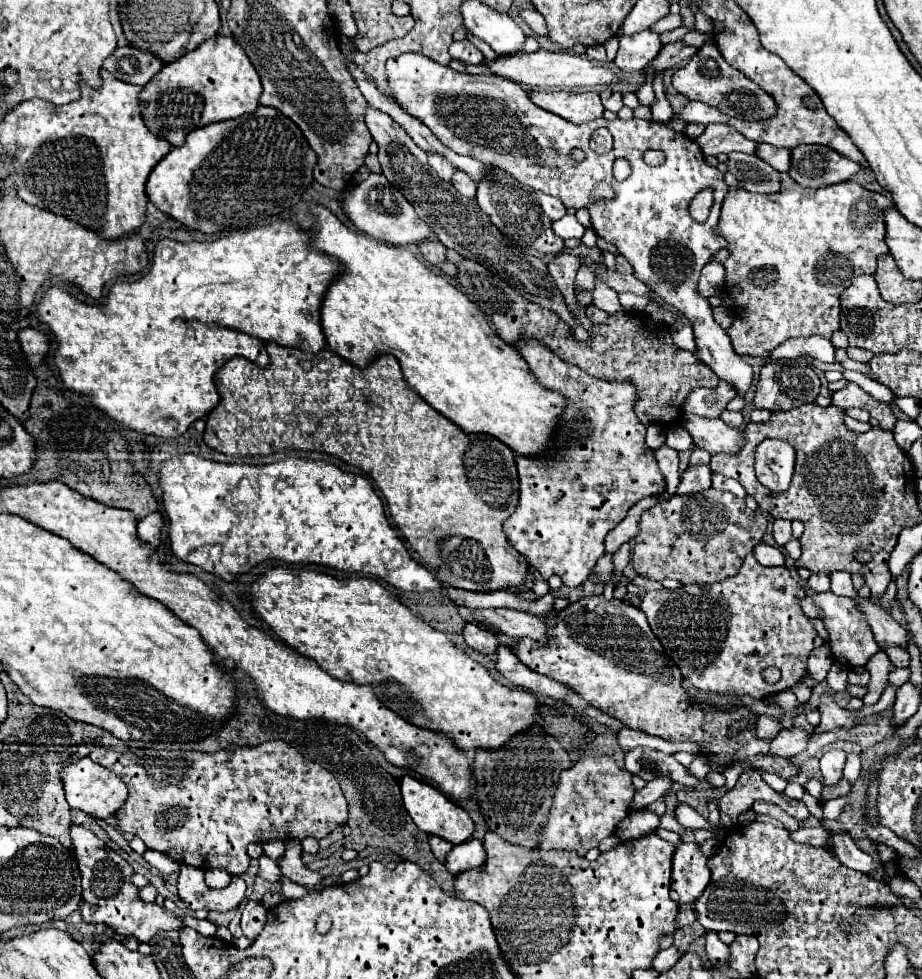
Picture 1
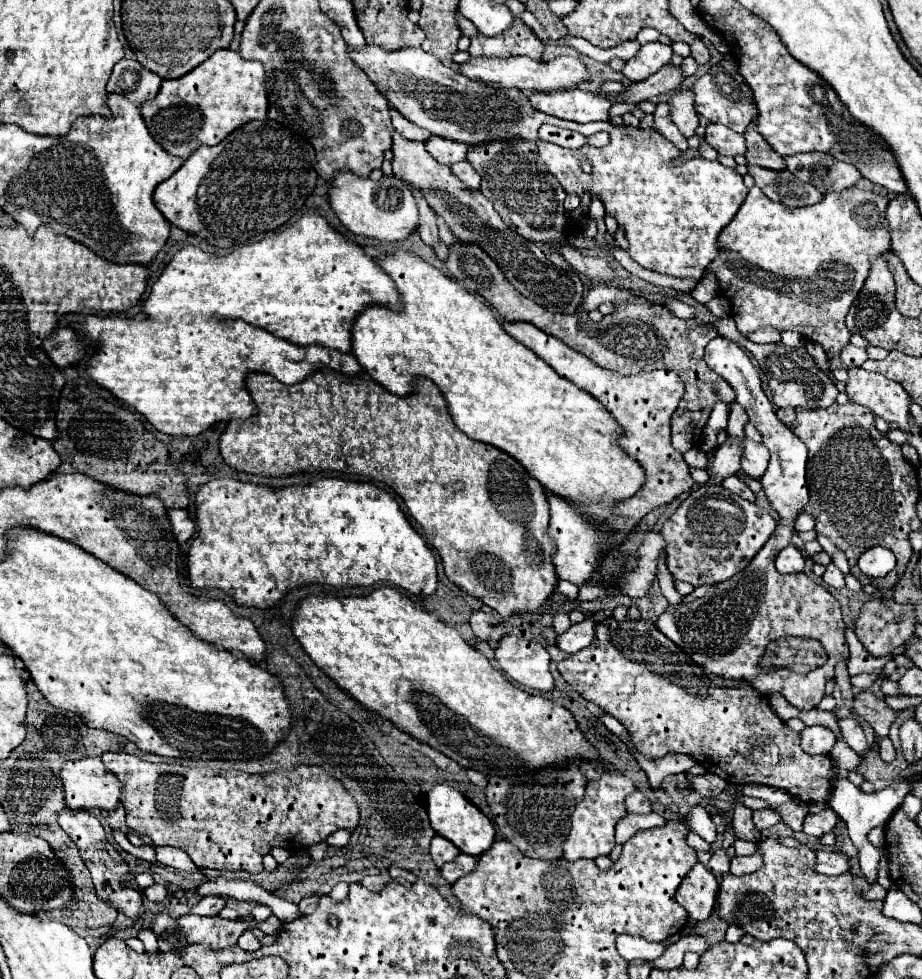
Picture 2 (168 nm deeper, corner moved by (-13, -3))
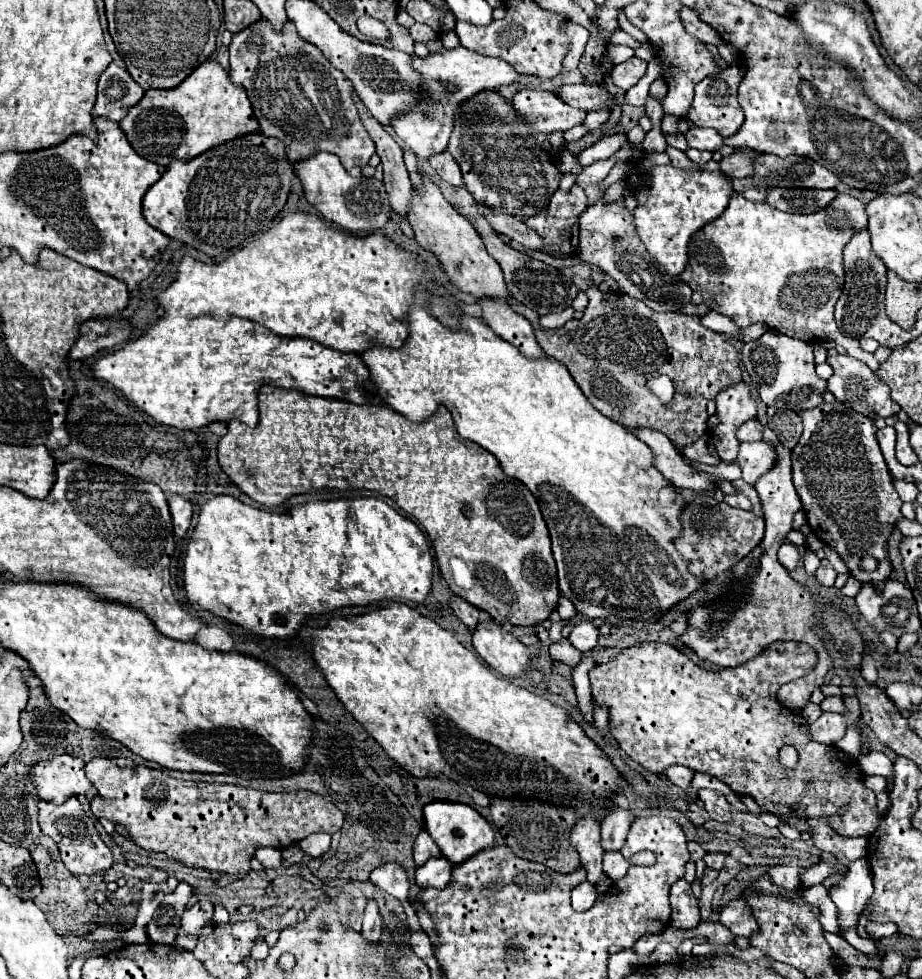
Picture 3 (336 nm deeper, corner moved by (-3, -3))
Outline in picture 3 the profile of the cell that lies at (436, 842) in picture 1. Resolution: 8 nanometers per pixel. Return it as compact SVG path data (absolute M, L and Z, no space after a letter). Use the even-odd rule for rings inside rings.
M422 830L414 842L414 862L416 866L422 866L426 860L430 858L438 858L442 852L438 848L438 844L430 838L430 834L426 830Z

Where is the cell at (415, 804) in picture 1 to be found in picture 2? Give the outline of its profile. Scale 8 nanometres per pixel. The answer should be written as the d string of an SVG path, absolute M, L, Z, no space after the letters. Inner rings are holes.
M436 784L430 790L430 794L428 794L428 816L430 816L430 824L432 824L436 834L444 836L460 852L470 854L470 856L480 856L482 852L486 852L496 838L494 824L474 804L470 804L456 788L452 788L448 784Z

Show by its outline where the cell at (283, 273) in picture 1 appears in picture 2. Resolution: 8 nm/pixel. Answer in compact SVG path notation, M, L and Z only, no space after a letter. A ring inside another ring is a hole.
M306 214L298 222L294 222L292 226L270 233L258 242L241 244L224 256L206 254L206 252L202 252L196 246L184 246L180 252L176 252L176 256L164 268L162 276L152 284L150 298L144 302L144 314L146 316L143 316L143 320L139 317L119 318L117 316L88 316L86 318L84 328L82 328L82 334L86 334L90 340L94 340L94 342L100 344L98 352L90 358L90 366L88 366L86 372L90 374L90 378L96 384L108 388L116 398L120 398L122 402L126 402L128 406L132 406L140 414L144 414L148 418L148 422L156 430L160 430L164 434L170 434L170 436L198 436L204 430L208 430L212 424L218 424L222 420L224 422L234 420L234 418L246 420L246 418L250 418L250 416L256 414L256 406L254 406L254 402L252 402L252 398L246 387L248 374L252 374L252 372L270 374L276 380L280 380L282 384L298 384L298 382L306 380L310 374L314 374L314 372L318 372L322 368L336 370L336 372L340 372L344 376L362 376L364 374L364 368L358 366L358 360L350 354L350 350L352 350L352 324L354 324L356 316L362 314L362 310L366 306L374 306L374 304L376 306L390 308L390 310L396 310L396 312L402 308L402 298L400 298L400 294L396 290L394 280L378 266L376 258L366 256L366 252L356 242L352 242L346 236L342 236L340 232L336 232L320 214Z

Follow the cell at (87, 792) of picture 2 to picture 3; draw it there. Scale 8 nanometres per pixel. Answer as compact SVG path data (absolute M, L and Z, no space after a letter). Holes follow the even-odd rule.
M70 754L56 756L48 762L38 762L32 770L36 794L54 804L66 802L70 796L82 796L92 790L84 774L84 762Z

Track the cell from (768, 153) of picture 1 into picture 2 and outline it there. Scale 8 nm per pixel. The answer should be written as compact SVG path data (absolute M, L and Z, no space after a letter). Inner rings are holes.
M756 120L750 122L750 126L744 132L744 138L746 138L746 162L748 162L748 166L758 164L758 166L768 168L768 170L782 170L784 168L784 158L780 154L776 154L764 142L764 138L758 134Z

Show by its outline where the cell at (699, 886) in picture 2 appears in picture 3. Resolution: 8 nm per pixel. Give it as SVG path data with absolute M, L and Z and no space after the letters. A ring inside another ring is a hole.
M680 878L670 888L670 906L672 906L672 918L670 924L676 928L694 928L700 924L700 906L696 896L692 894L690 882Z

